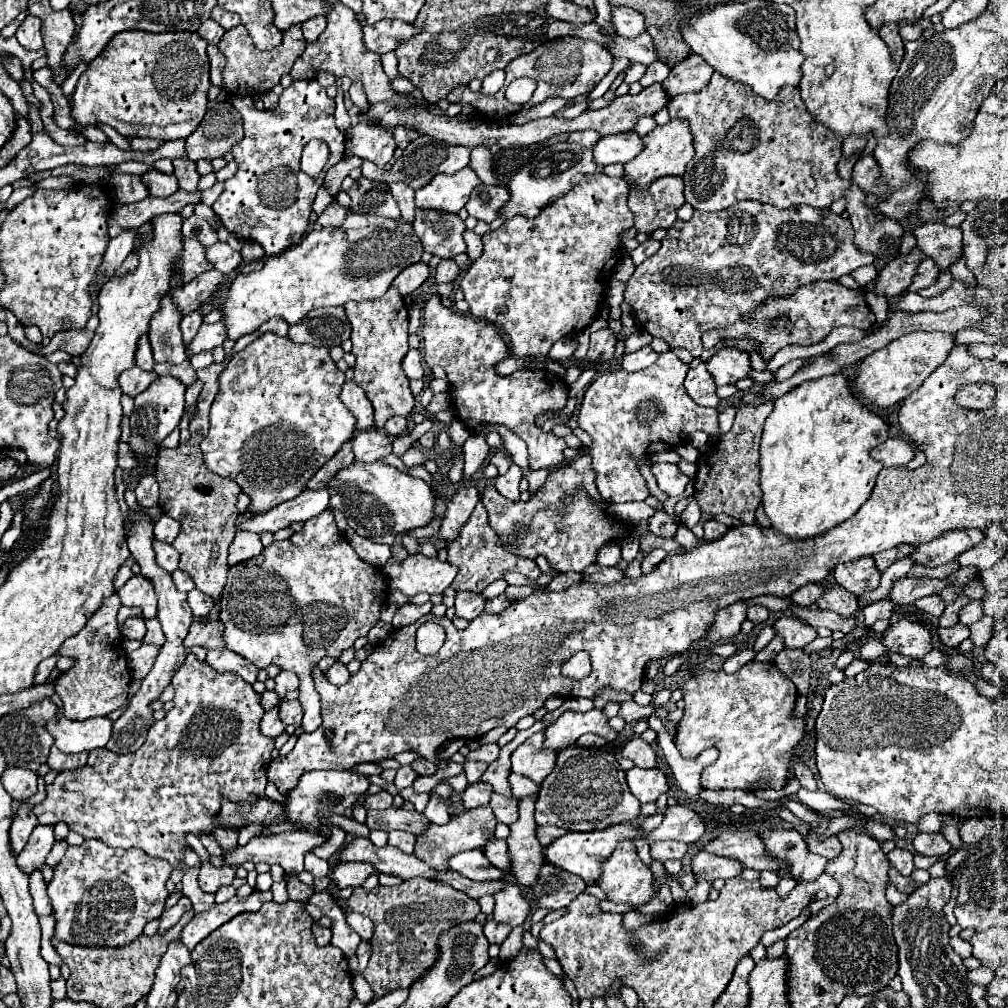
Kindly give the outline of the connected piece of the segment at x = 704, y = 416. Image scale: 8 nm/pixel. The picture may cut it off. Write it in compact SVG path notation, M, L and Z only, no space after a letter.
M666 351L658 357L658 361L642 371L628 373L624 369L605 372L596 377L596 381L588 387L584 393L584 401L580 407L578 415L578 425L592 437L592 465L596 469L596 485L600 495L610 501L610 503L626 503L626 501L644 501L650 493L646 487L644 477L640 475L636 467L636 459L642 457L652 457L656 453L662 453L670 449L668 443L684 443L686 437L692 431L704 431L708 435L718 431L718 411L716 409L706 409L692 399L688 399L682 383L684 375L688 371L688 365L682 363L672 351Z

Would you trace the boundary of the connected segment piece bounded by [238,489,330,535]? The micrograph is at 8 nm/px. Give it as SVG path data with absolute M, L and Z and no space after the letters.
M328 489L320 491L302 491L300 497L280 503L280 507L272 507L266 513L252 515L250 519L238 525L238 531L252 531L252 533L276 533L280 529L290 527L296 521L308 521L310 517L320 515L328 507Z

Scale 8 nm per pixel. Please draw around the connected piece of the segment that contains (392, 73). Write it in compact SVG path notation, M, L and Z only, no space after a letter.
M394 51L382 55L381 61L384 72L389 77L389 79L392 80L394 78L400 77L400 74L397 70L398 60Z

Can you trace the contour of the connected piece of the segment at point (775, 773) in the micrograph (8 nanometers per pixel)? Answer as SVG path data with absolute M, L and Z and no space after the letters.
M750 661L740 671L728 675L724 671L704 671L692 677L682 687L684 691L684 715L676 723L674 743L684 759L696 759L704 749L716 747L718 759L704 767L700 775L700 785L704 789L722 791L722 789L782 789L788 781L788 767L792 759L792 749L804 735L804 721L792 715L798 691L794 683L780 673L774 663L758 663Z

